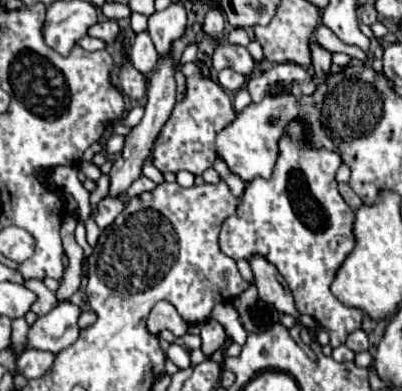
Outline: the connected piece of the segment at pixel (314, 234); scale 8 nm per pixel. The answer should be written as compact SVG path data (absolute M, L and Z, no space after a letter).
M294 119L278 141L278 159L270 179L254 179L246 185L242 203L220 229L218 247L234 259L250 261L254 255L270 261L286 279L296 307L314 317L330 335L330 345L340 347L346 337L360 329L364 313L342 305L330 291L338 267L354 249L354 209L338 193L336 171L342 157L336 151L308 147L308 123Z

